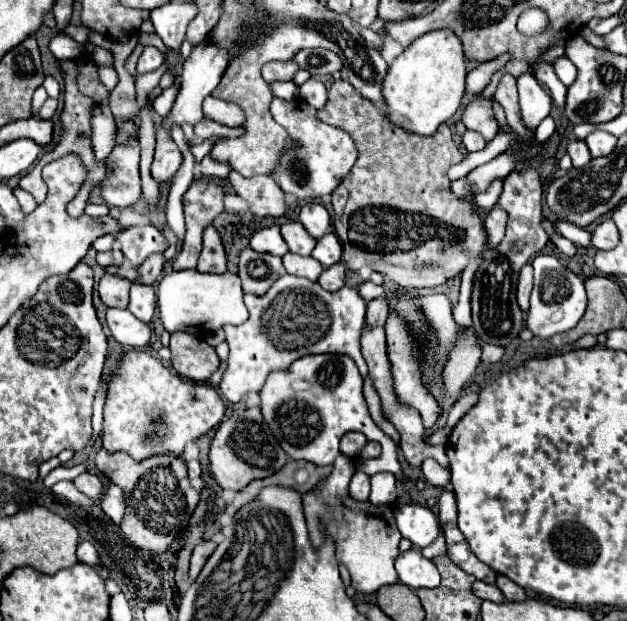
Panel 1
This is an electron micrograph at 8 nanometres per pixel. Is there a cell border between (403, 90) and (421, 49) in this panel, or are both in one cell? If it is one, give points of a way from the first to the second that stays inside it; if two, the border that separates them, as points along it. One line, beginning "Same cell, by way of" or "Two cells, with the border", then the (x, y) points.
Same cell, by way of (410, 69)

